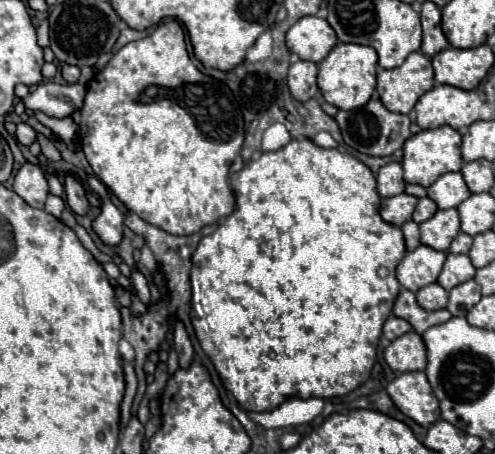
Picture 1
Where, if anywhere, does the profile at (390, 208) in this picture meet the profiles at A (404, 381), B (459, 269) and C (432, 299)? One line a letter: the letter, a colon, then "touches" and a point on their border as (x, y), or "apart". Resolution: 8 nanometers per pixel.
A: apart
B: apart
C: apart

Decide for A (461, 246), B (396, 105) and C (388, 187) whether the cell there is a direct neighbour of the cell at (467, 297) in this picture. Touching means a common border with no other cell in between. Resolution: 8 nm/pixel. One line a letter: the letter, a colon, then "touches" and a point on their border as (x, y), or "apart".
A: apart
B: apart
C: apart

